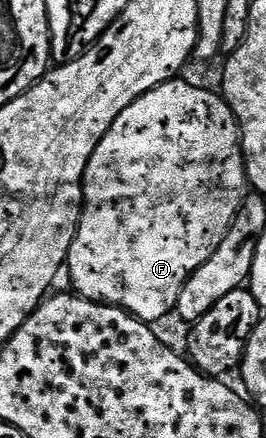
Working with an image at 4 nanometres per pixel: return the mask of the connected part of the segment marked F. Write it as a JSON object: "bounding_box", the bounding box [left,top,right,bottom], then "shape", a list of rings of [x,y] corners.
{"bounding_box":[65,79,249,323],"shape":[[[184,79],[166,81],[153,91],[141,95],[109,127],[105,139],[97,143],[97,151],[89,159],[89,167],[85,167],[83,176],[83,214],[77,227],[77,235],[69,247],[69,255],[65,266],[66,276],[71,276],[70,288],[78,296],[99,301],[102,305],[112,305],[118,309],[124,309],[126,313],[132,313],[137,319],[148,323],[156,323],[162,317],[172,316],[175,313],[175,304],[185,287],[187,280],[221,247],[221,239],[229,231],[233,219],[239,214],[239,209],[243,205],[243,200],[249,195],[247,183],[247,168],[243,162],[243,143],[239,139],[239,124],[233,115],[233,111],[227,106],[226,101],[218,92],[210,93],[207,89],[202,89],[199,85],[190,85]]]}

